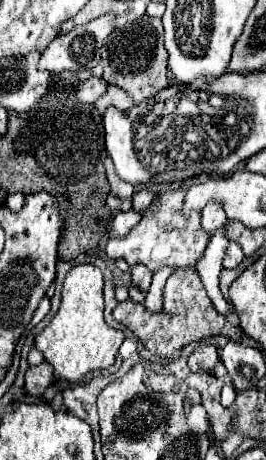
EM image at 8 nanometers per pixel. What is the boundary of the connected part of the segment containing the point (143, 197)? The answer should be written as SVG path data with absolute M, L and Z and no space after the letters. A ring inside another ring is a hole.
M141 187L137 189L137 193L133 193L133 209L143 213L143 209L147 209L147 205L151 203L151 197L155 197L157 193L153 189L147 189L147 187Z

